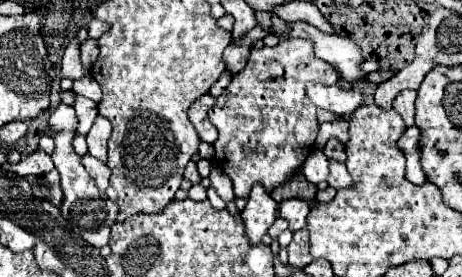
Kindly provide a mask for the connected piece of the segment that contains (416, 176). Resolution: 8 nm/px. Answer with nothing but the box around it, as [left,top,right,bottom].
[405,153,425,185]

